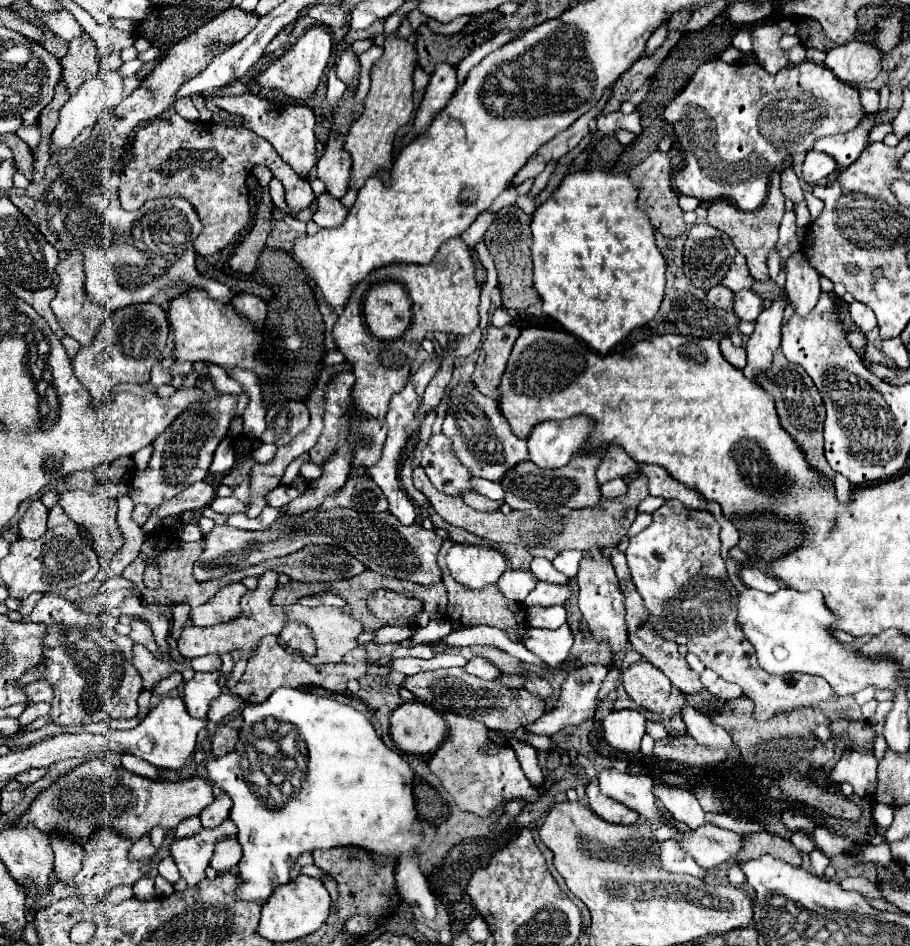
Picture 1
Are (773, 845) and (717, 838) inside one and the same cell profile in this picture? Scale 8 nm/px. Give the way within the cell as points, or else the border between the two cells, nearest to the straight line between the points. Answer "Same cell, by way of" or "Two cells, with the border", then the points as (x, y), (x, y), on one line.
Two cells, with the border (712, 870), (724, 864), (724, 861), (731, 859), (737, 852), (741, 851), (743, 845), (741, 834)

